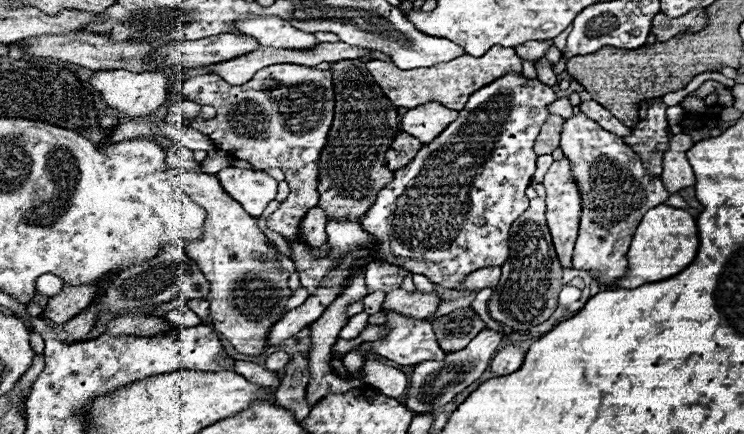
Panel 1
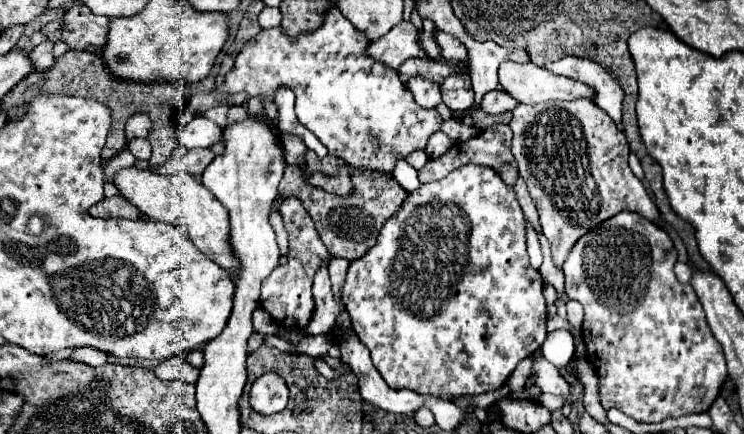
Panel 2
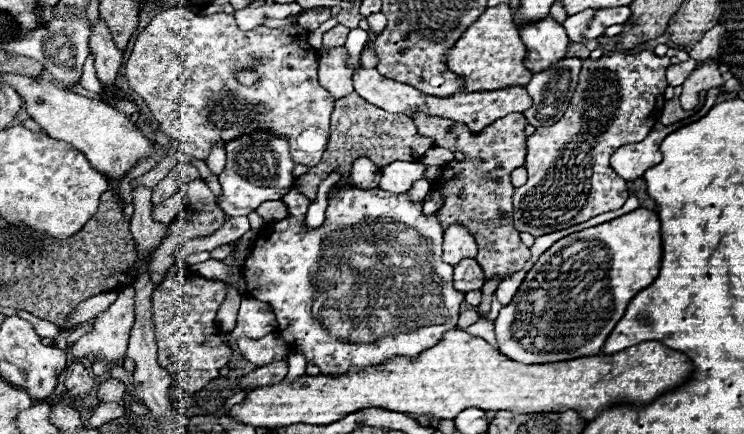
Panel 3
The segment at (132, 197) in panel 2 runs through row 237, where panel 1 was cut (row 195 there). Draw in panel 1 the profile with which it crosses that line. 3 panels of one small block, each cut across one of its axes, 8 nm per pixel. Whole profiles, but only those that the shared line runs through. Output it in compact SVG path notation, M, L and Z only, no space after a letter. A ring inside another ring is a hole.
M174 168L170 170L170 176L178 188L182 188L190 198L200 204L206 210L206 220L204 220L204 230L198 240L190 240L184 244L184 250L188 256L198 264L202 274L210 282L210 296L206 298L210 302L210 318L214 328L224 334L224 338L240 352L246 356L260 356L268 344L266 344L266 332L270 330L270 324L278 322L284 316L284 304L290 298L290 288L288 288L288 274L278 268L276 262L276 252L268 244L268 238L262 234L258 228L258 220L252 216L246 216L244 208L226 194L226 190L220 186L218 176L214 174L204 174L204 172L188 172L184 168Z

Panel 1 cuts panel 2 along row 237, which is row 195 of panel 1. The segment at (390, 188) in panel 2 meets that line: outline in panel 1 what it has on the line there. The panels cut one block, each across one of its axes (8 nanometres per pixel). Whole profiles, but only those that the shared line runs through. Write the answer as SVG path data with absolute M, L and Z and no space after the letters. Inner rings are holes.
M340 60L330 66L330 72L334 78L336 108L326 146L318 160L318 206L326 212L328 220L360 222L370 204L376 202L378 192L394 178L394 172L384 164L384 154L400 134L400 114L368 74L366 62Z

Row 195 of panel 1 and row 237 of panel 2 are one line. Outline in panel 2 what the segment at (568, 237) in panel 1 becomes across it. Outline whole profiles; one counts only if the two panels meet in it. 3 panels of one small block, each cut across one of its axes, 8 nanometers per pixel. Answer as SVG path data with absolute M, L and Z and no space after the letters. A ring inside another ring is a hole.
M580 98L572 102L544 102L534 106L518 104L512 114L512 154L518 162L520 176L526 180L530 196L538 208L542 232L550 242L556 268L562 268L568 252L578 238L582 238L588 230L596 228L600 222L616 216L622 210L636 212L650 222L658 222L660 210L654 206L644 184L638 182L628 166L630 150L626 144L626 136L618 130L614 120L592 100Z

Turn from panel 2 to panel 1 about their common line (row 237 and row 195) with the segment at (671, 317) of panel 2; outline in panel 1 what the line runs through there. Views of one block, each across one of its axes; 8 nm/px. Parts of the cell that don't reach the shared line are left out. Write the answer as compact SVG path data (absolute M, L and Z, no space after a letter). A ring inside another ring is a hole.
M582 112L564 120L560 148L574 164L574 180L578 180L578 186L582 188L584 210L580 236L572 254L572 266L576 270L598 272L598 284L612 284L626 274L626 252L638 220L642 220L646 210L664 204L670 194L662 186L660 178L644 172L638 154L634 154L634 150L630 150L620 136L606 132Z

